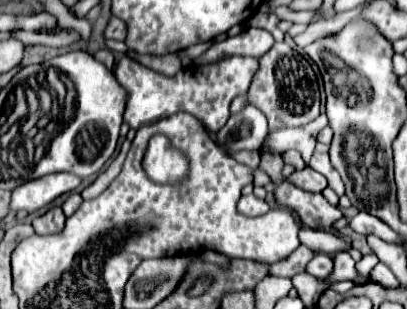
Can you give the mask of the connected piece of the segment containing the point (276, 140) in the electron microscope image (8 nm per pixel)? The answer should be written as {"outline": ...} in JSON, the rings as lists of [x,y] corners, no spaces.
{"outline":[[[321,113],[315,121],[311,121],[305,127],[297,129],[275,129],[273,133],[267,135],[267,145],[271,151],[287,151],[287,149],[297,149],[305,161],[311,159],[313,149],[315,149],[315,137],[317,133],[326,127],[328,119],[325,113]]]}

